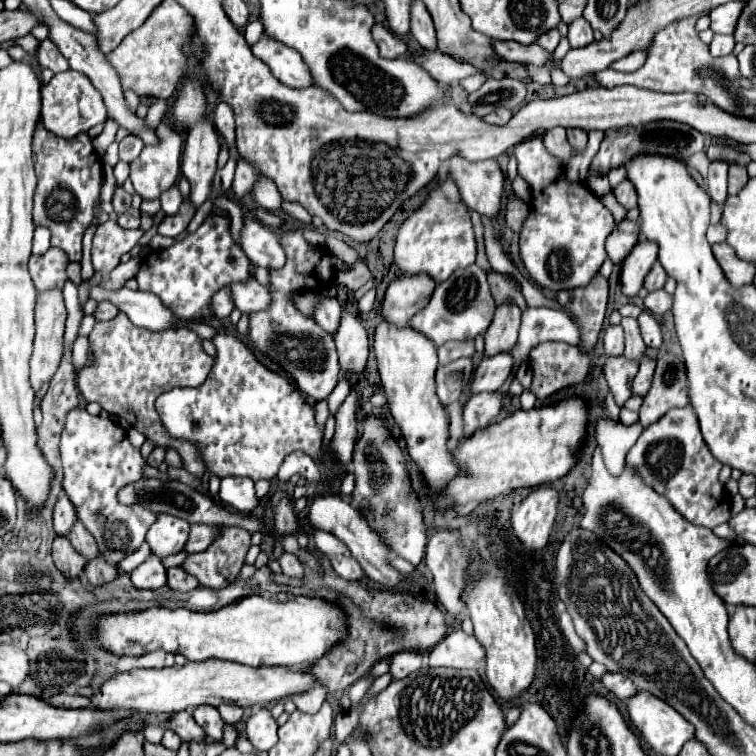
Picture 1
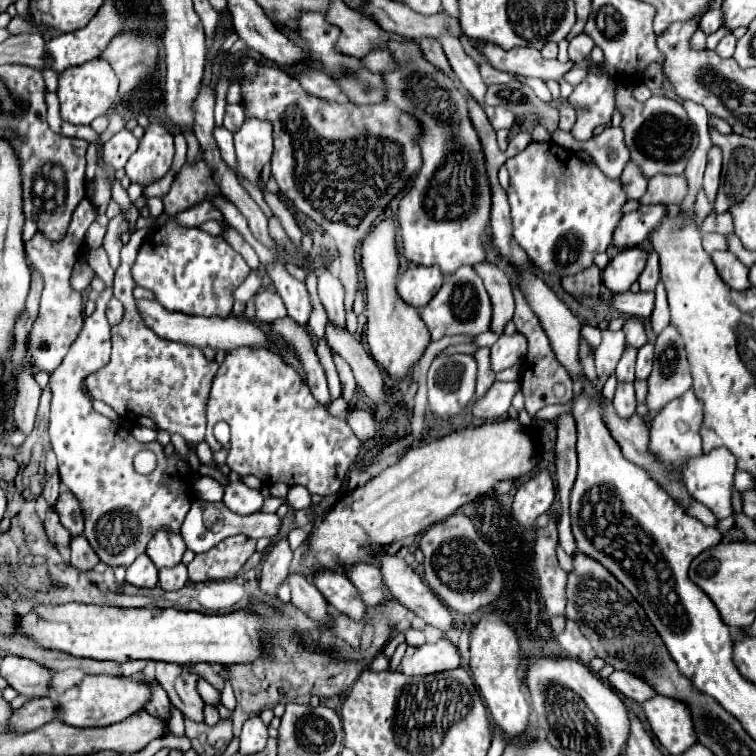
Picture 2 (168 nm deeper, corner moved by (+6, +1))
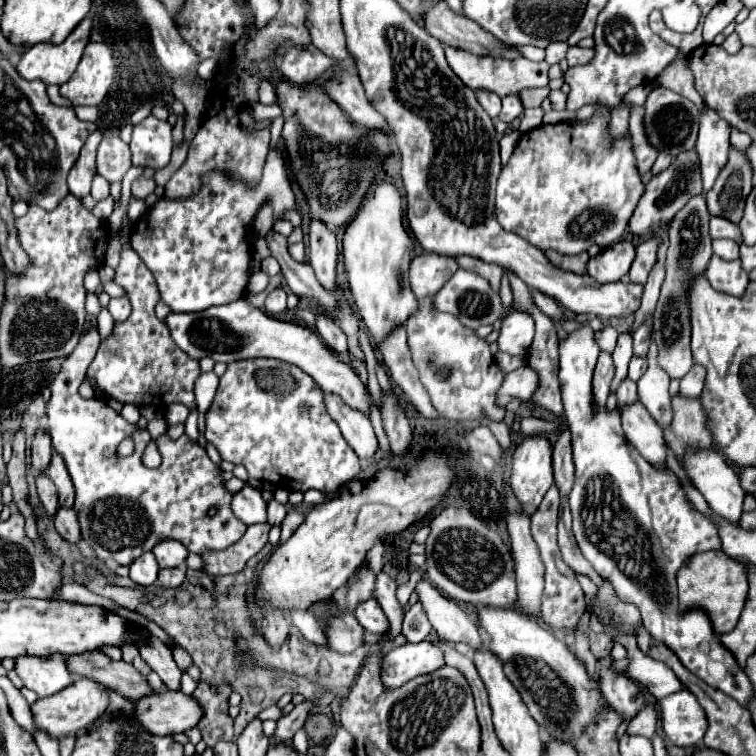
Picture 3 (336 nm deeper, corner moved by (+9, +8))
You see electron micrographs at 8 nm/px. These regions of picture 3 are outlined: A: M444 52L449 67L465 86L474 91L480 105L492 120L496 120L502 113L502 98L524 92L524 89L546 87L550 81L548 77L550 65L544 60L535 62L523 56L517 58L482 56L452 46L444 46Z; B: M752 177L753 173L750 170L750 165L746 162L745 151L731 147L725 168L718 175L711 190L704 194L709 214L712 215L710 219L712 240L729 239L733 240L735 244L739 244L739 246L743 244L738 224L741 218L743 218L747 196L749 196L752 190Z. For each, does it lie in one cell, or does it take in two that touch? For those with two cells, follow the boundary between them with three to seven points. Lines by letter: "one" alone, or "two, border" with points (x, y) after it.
A: two, border (474, 91), (476, 89), (483, 89), (494, 92), (501, 98)
B: two, border (712, 216), (722, 216), (737, 224)

